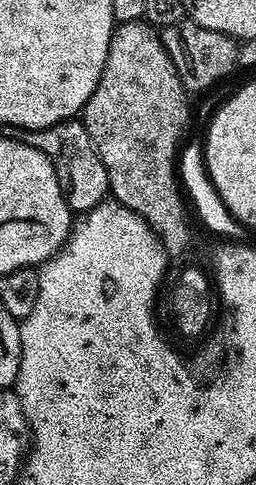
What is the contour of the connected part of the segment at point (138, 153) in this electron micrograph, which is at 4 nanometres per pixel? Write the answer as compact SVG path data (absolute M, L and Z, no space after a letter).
M144 20L116 25L107 48L99 83L82 110L82 120L98 151L98 159L108 172L108 188L115 200L134 211L160 237L165 254L180 253L192 241L192 229L188 226L189 210L186 197L178 180L178 154L182 149L180 136L188 125L188 97L177 69L164 47L157 30Z

